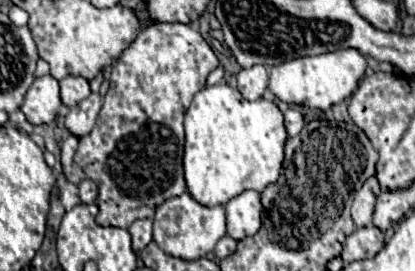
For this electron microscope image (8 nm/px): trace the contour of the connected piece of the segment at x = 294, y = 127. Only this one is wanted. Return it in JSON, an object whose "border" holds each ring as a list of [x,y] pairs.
{"border":[[[288,108],[288,110],[284,112],[284,122],[286,122],[288,136],[296,136],[296,134],[302,130],[302,126],[306,124],[306,122],[304,122],[304,116],[302,116],[298,110],[294,110],[294,108]]]}

